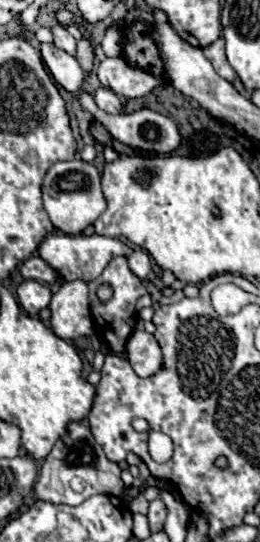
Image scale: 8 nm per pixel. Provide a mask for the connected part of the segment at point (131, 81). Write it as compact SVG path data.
M106 57L97 75L104 87L112 87L120 97L144 97L152 89L164 85L160 77L130 67L122 57Z

